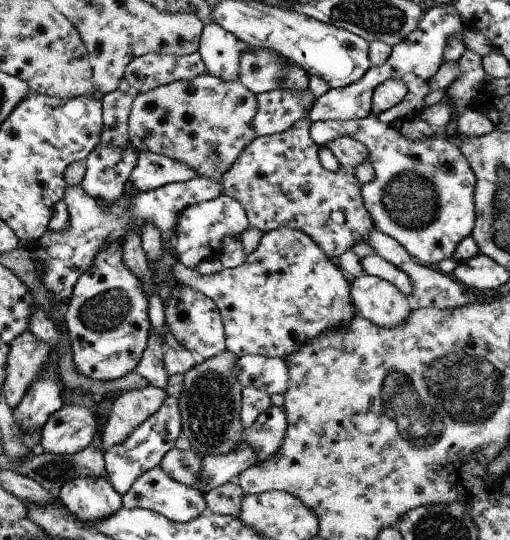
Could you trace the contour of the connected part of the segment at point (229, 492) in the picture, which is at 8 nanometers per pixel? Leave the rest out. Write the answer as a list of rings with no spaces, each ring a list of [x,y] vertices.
[[[235,480],[203,493],[208,511],[216,515],[234,516],[239,514],[244,493]]]

